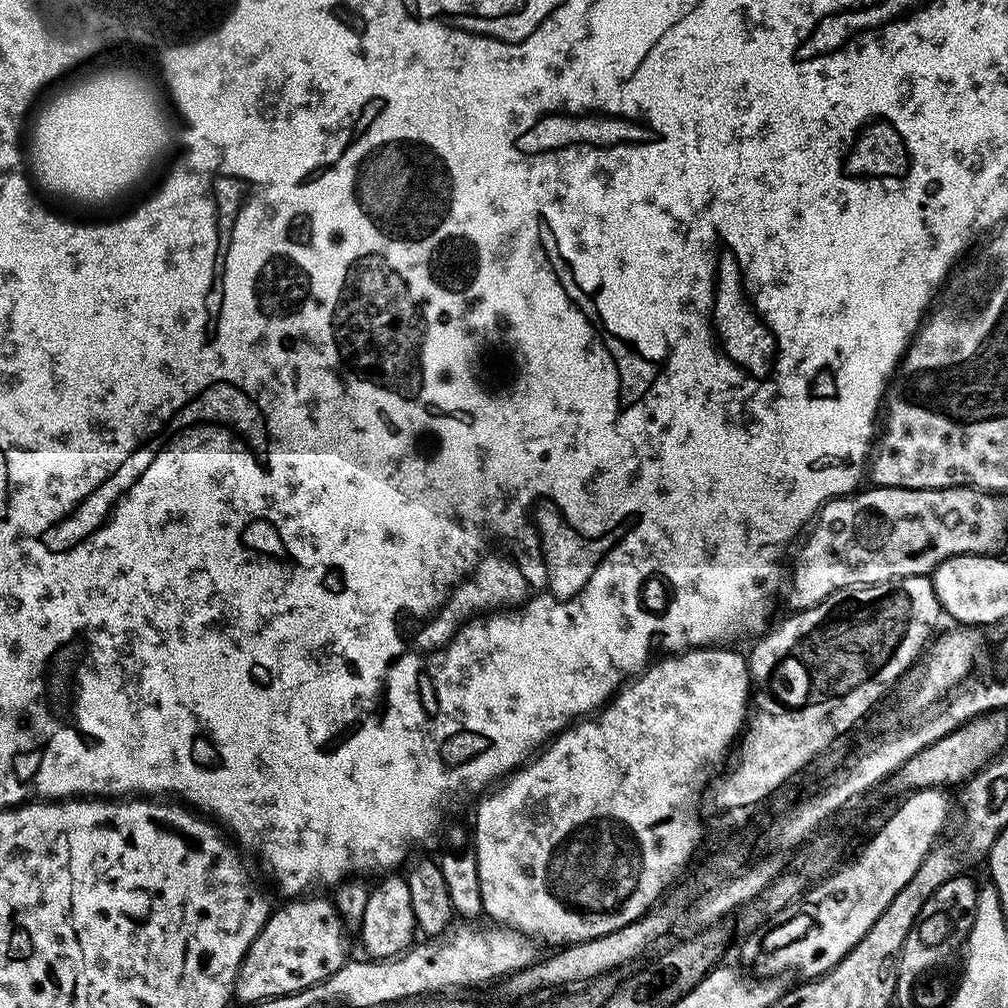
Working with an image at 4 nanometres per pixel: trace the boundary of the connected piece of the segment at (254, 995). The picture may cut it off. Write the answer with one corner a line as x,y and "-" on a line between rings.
312,895
289,899
281,908
279,905
262,926
258,938
250,942
234,989
235,999
240,999
244,1006
306,990
330,978
349,959
349,933
335,903

